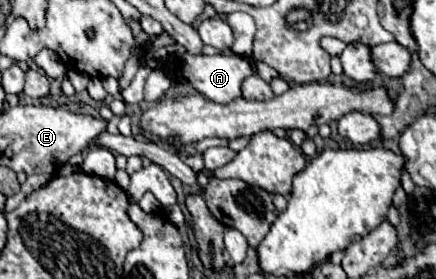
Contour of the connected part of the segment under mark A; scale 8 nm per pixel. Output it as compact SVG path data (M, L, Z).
M183 54L179 58L181 62L181 74L183 78L197 90L201 92L203 96L207 96L209 100L213 102L221 102L221 104L227 104L235 98L241 96L241 82L251 76L255 70L253 70L253 64L247 60L247 58L241 58L237 54L215 54L215 56L203 56L203 54Z

